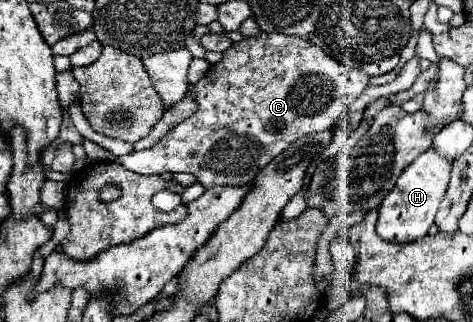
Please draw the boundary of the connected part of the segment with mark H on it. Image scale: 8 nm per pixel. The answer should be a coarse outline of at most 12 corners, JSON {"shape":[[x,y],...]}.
{"shape":[[429,148],[383,198],[377,234],[427,236],[453,160]]}

